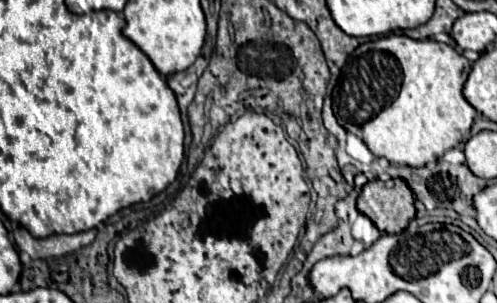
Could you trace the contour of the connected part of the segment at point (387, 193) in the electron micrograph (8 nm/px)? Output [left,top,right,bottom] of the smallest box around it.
[358,177,416,233]

